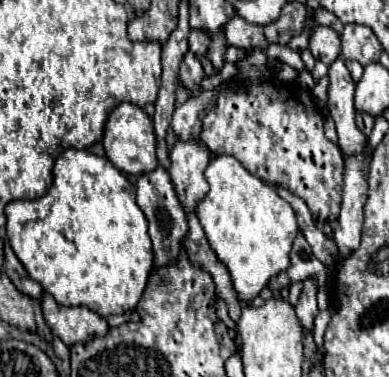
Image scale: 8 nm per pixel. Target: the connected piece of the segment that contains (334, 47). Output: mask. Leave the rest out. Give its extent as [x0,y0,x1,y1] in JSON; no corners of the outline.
[310,25,340,65]

